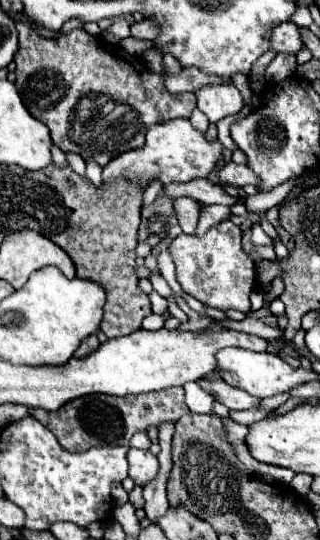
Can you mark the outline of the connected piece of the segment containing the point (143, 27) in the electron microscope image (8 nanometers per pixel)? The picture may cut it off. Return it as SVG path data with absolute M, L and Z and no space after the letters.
M142 20L138 24L132 24L132 36L134 38L148 38L154 40L160 34L160 26L154 20Z

